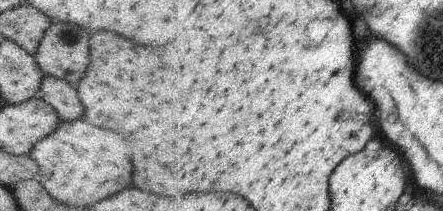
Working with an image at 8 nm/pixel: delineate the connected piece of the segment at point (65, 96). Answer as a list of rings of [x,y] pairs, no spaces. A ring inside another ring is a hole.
[[[45,75],[39,92],[34,97],[48,102],[63,123],[77,120],[83,114],[83,104],[79,100],[77,87],[65,80]]]

